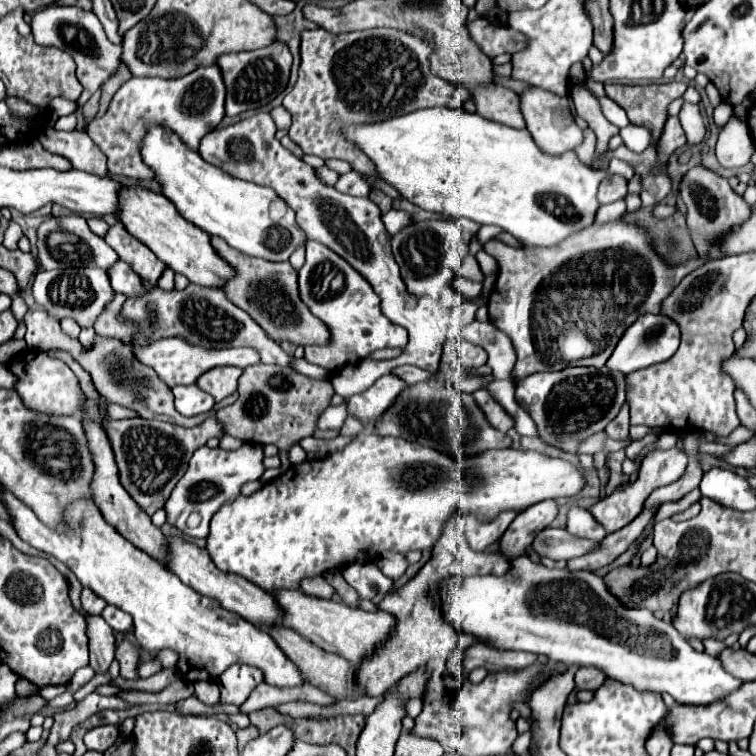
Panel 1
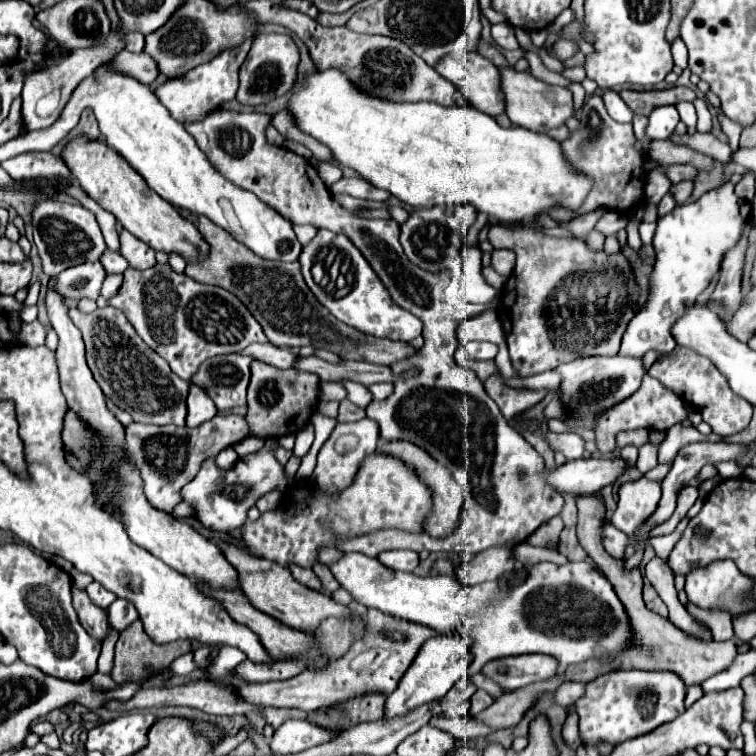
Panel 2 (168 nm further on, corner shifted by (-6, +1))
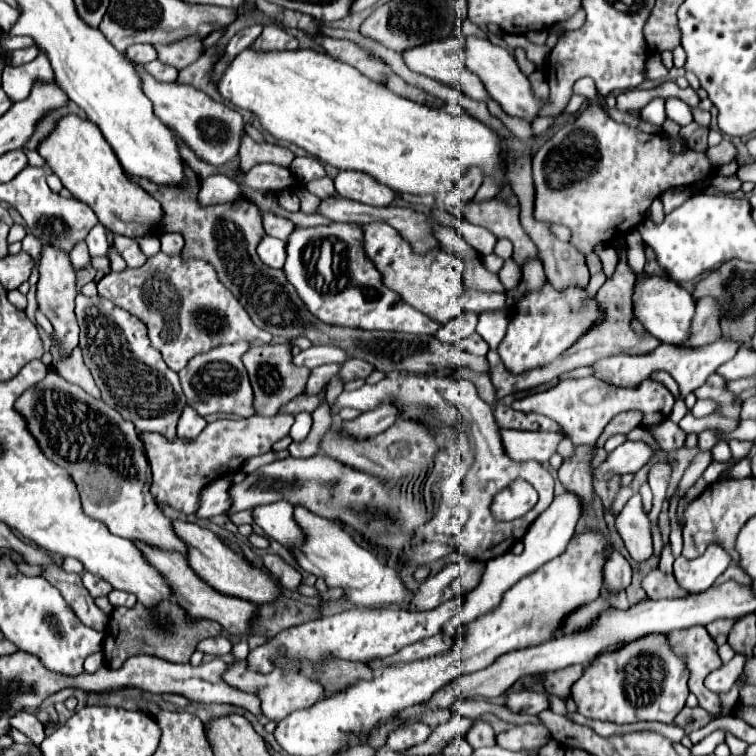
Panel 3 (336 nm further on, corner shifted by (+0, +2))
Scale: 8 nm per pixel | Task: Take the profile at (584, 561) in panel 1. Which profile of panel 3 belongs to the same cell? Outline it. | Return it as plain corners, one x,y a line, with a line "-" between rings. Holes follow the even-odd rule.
665,419
663,423
649,425
649,427
645,427
645,429
653,435
653,439
655,439
655,441
659,443
659,447
665,449
665,451
681,449
683,443
685,443
685,437
687,437
687,433
685,433
679,425
675,425
671,419

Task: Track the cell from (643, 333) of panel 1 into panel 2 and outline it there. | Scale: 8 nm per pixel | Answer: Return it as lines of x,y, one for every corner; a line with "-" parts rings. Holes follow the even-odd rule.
725,182
719,188
705,192
697,202
677,206
673,212
657,220
657,232
653,238
655,268
651,274
651,294
641,312
629,322
619,348
621,356
643,358
649,350
655,350
659,356
673,352
677,344
671,334
673,324
707,288
711,278
717,274
723,252
737,244
741,224
749,218
751,204
735,194
735,186
731,182

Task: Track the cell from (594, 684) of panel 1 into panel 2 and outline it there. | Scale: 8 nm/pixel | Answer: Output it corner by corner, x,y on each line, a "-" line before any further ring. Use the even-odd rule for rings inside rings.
569,682
569,684
563,684
555,692
555,700
561,706
571,706
577,698
581,698
585,694
585,688
587,688
585,682

